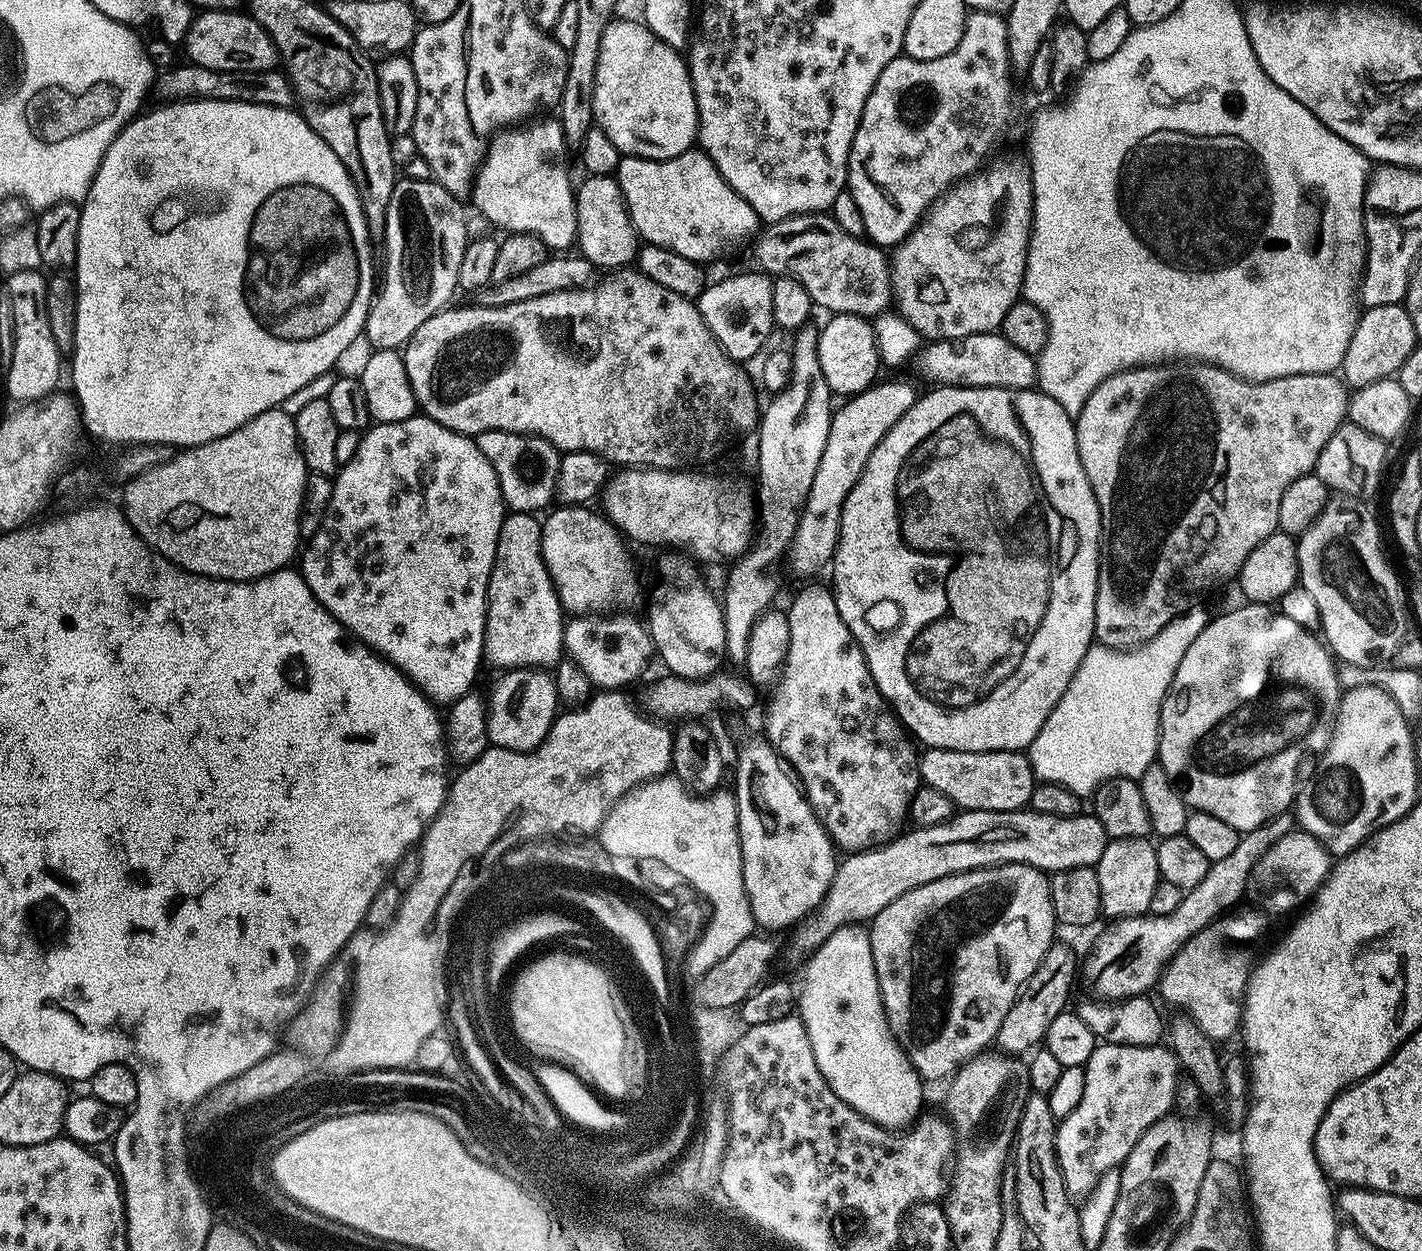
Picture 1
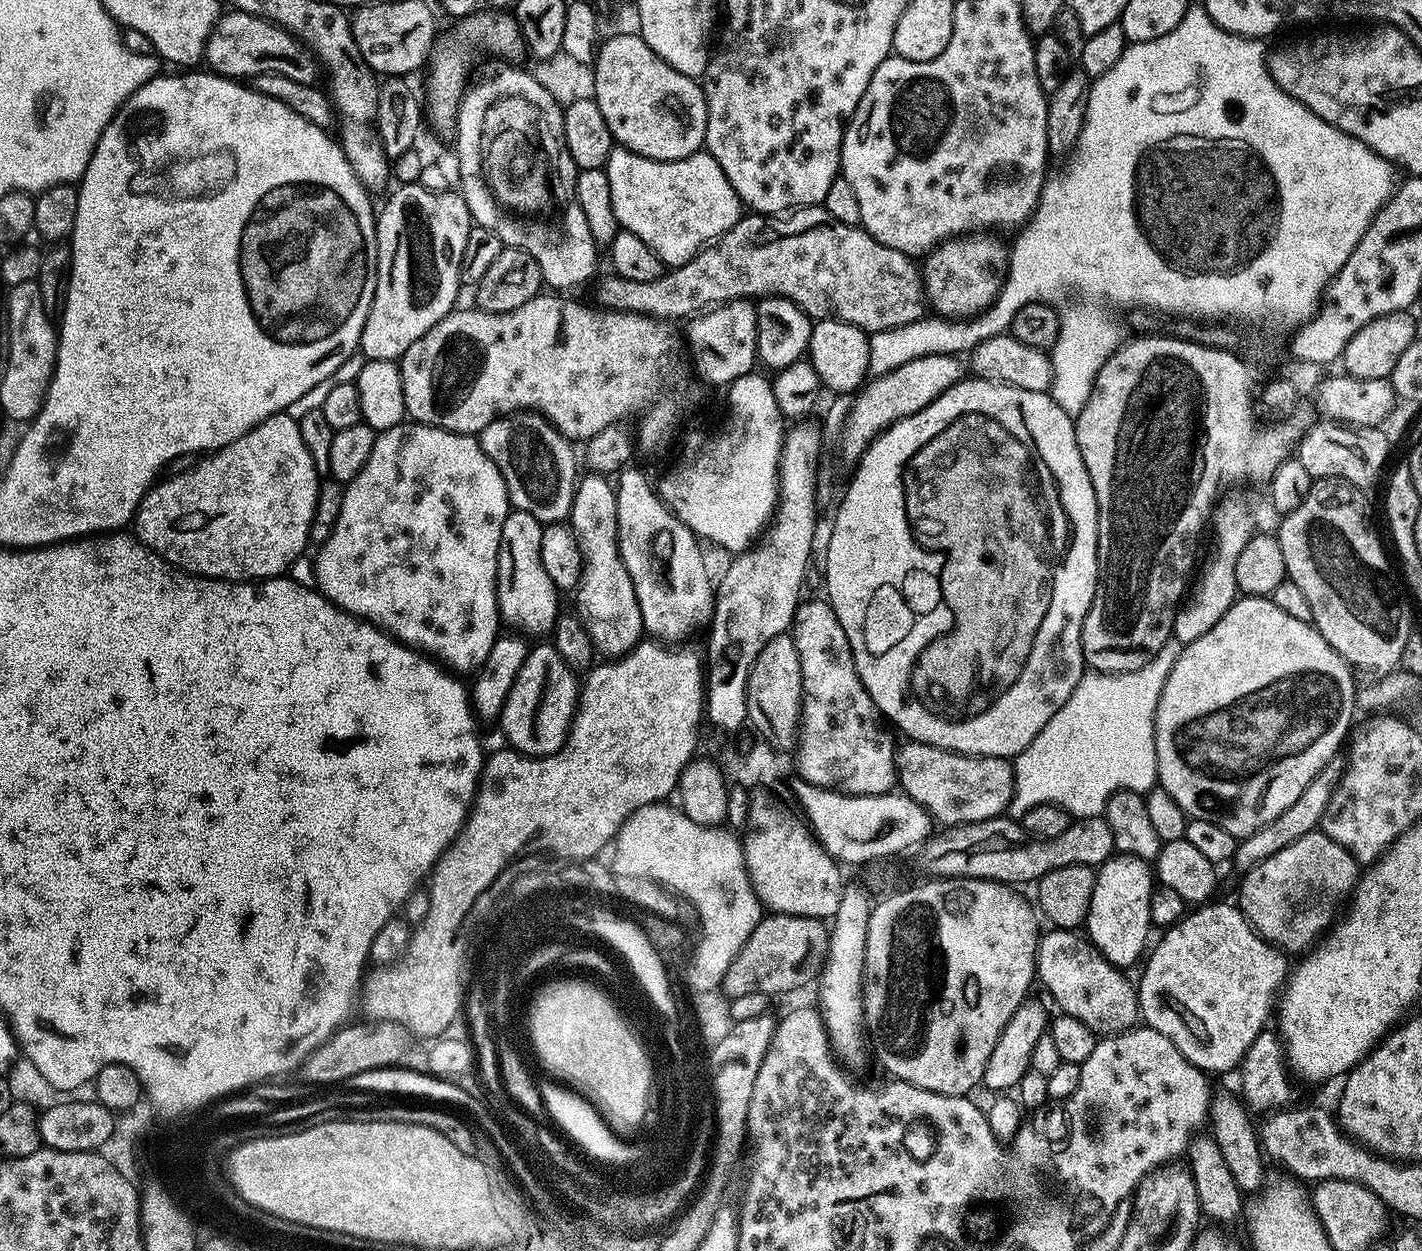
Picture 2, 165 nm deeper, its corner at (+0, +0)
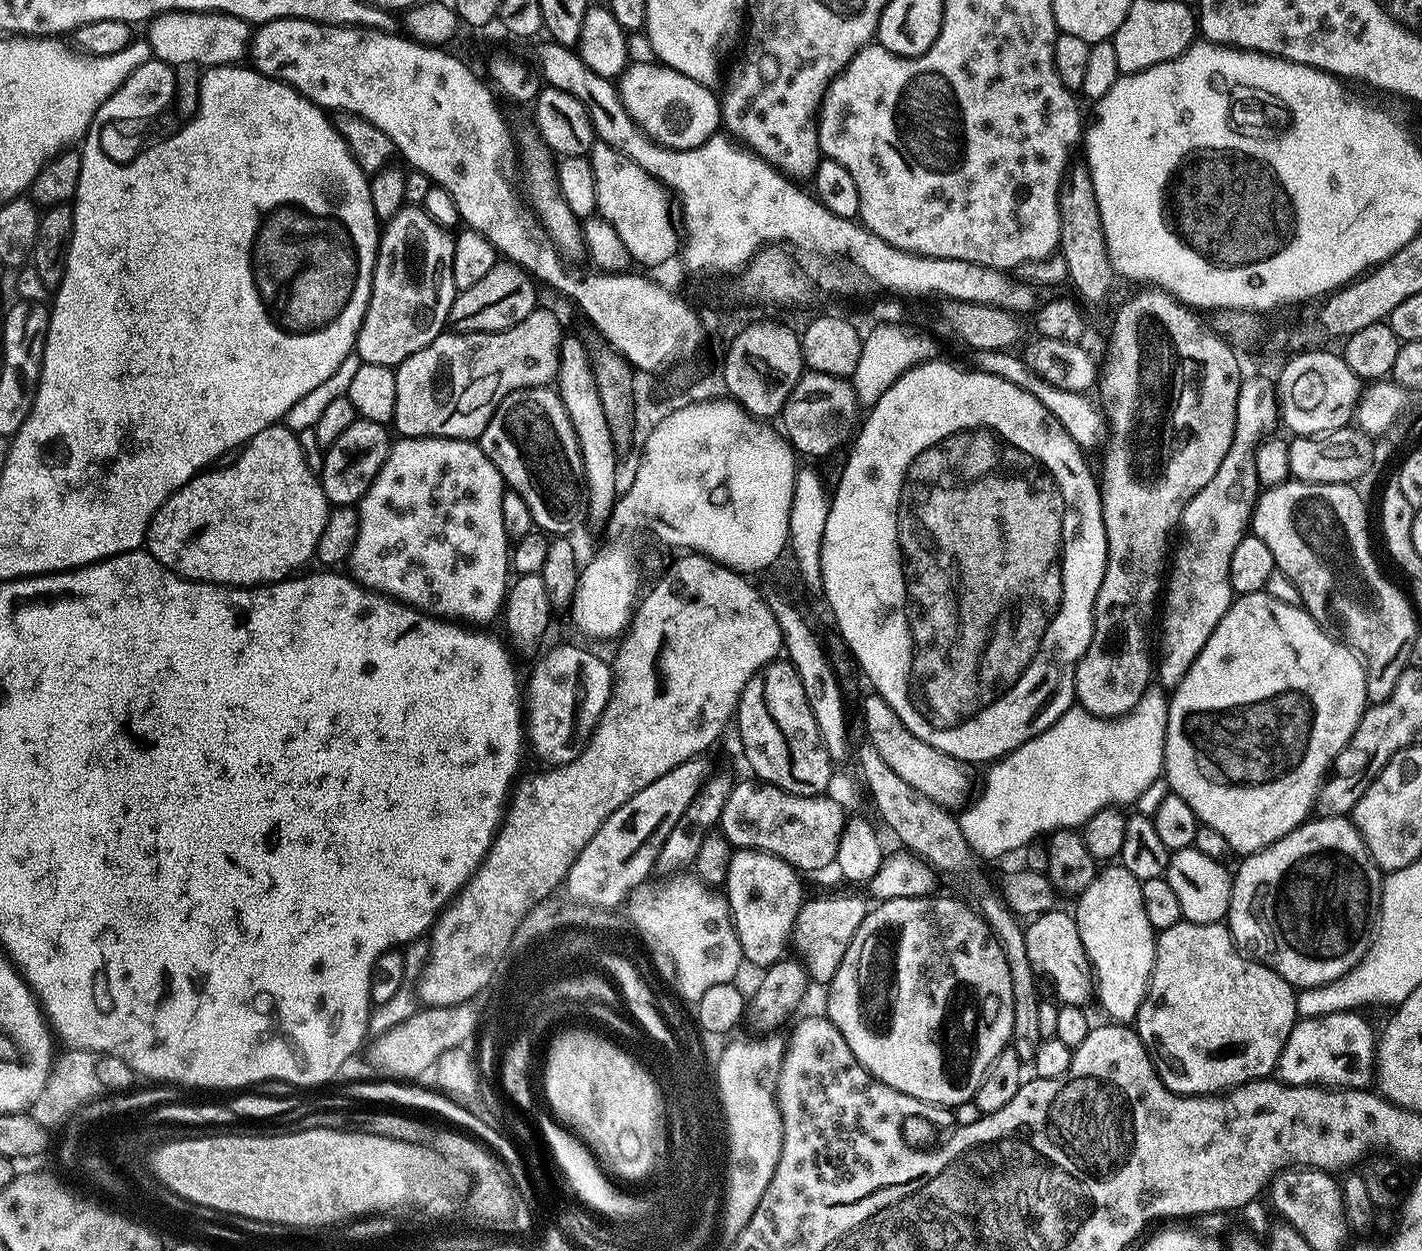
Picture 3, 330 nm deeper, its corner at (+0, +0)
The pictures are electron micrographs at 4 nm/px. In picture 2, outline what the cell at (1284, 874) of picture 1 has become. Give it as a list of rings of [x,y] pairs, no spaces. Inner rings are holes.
[[[1317,830],[1298,838],[1298,842],[1290,842],[1286,850],[1278,850],[1278,854],[1247,869],[1243,875],[1240,900],[1238,899],[1240,911],[1262,939],[1269,944],[1275,944],[1285,953],[1293,954],[1292,952],[1300,952],[1303,948],[1310,947],[1316,939],[1319,941],[1333,927],[1334,921],[1341,915],[1340,907],[1344,903],[1345,907],[1357,890],[1362,868],[1338,842],[1325,836],[1323,831]]]

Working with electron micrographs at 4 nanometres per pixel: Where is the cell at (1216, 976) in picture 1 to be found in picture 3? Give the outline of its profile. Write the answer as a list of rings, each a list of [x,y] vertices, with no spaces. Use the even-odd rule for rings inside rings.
[[[1181,922],[1163,929],[1156,936],[1152,978],[1148,982],[1148,993],[1136,1012],[1134,1027],[1140,1033],[1141,1040],[1156,1040],[1157,1046],[1166,1055],[1188,1064],[1184,1072],[1163,1073],[1164,1085],[1170,1091],[1186,1096],[1220,1094],[1241,1084],[1249,1084],[1251,1080],[1271,1077],[1297,1022],[1296,992],[1292,985],[1272,968],[1245,955],[1223,923]]]

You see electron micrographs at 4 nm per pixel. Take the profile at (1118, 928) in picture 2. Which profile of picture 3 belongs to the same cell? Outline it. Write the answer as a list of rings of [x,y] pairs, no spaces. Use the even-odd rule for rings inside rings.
[[[1104,866],[1075,901],[1078,934],[1092,963],[1098,1000],[1100,996],[1101,1006],[1116,1022],[1135,1021],[1140,1003],[1148,993],[1156,957],[1156,936],[1150,918],[1146,918],[1146,906],[1142,906],[1141,883],[1123,866]]]

